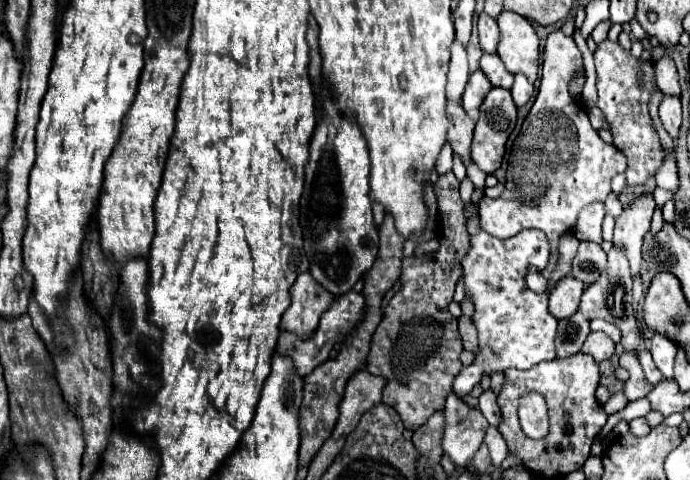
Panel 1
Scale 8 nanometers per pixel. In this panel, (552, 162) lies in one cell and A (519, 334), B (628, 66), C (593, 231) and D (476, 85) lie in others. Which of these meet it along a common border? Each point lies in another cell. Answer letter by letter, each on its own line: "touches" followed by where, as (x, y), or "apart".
A: touches (520, 232)
B: touches (623, 154)
C: touches (581, 211)
D: apart

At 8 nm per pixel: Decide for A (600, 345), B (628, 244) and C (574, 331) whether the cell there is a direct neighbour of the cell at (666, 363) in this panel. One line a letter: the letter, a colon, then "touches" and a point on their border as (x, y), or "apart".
A: apart
B: apart
C: apart

